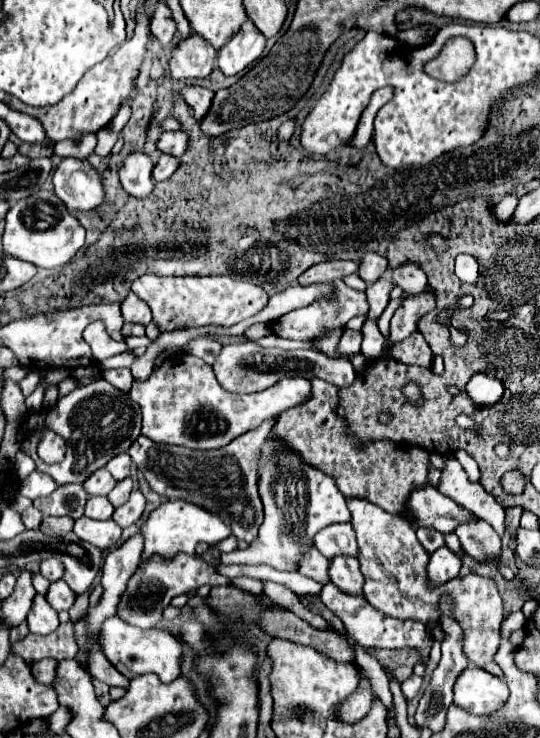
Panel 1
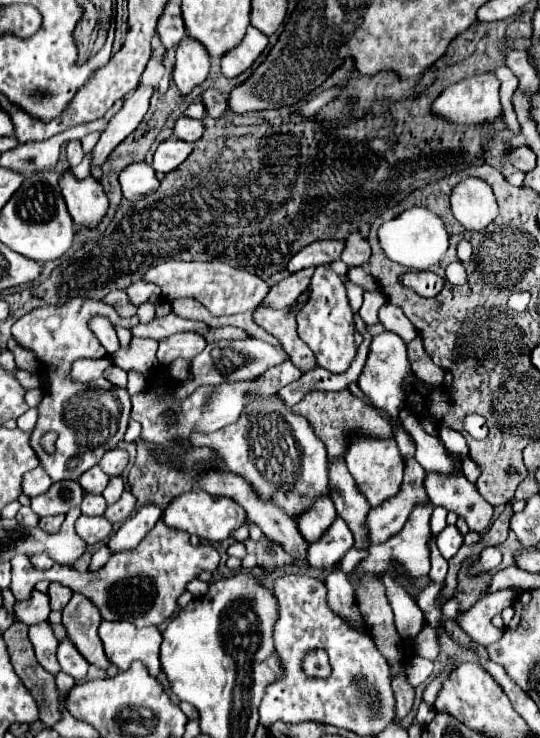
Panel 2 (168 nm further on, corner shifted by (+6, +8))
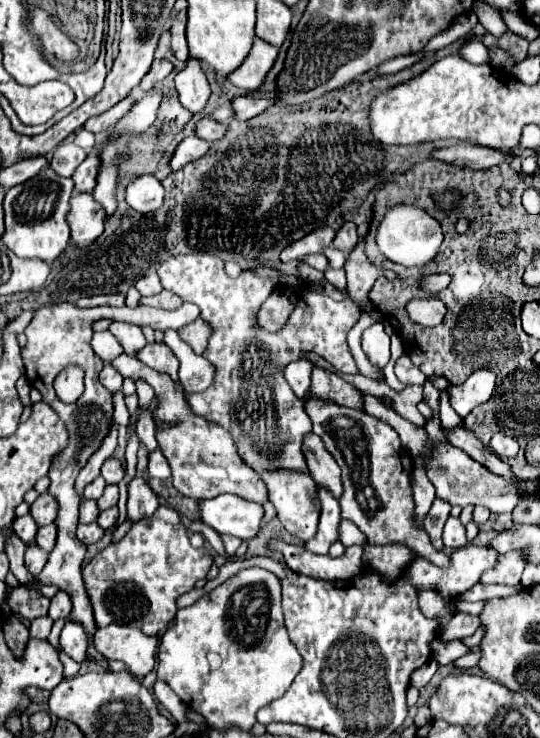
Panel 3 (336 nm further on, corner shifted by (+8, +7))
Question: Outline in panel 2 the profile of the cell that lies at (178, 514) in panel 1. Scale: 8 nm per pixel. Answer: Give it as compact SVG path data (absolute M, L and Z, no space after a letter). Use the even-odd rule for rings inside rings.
M193 489L189 493L179 495L173 503L163 511L163 521L175 529L183 529L189 535L197 535L207 541L223 541L231 535L231 531L239 529L247 523L247 513L229 497L213 497L201 489Z

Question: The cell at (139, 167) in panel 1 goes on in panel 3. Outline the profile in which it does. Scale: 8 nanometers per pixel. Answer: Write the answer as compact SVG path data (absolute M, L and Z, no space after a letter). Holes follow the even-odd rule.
M141 174L137 176L125 190L125 200L127 204L137 210L137 212L153 212L163 204L163 186L161 182L151 176L151 174Z

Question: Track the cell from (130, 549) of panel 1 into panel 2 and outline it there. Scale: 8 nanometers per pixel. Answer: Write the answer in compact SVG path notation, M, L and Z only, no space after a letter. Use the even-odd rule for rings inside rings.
M145 503L141 509L137 509L137 513L133 517L129 517L109 539L109 547L113 549L113 553L123 551L123 549L131 549L135 547L145 533L149 533L153 529L153 525L157 523L157 519L161 517L163 509L157 507L155 503Z

